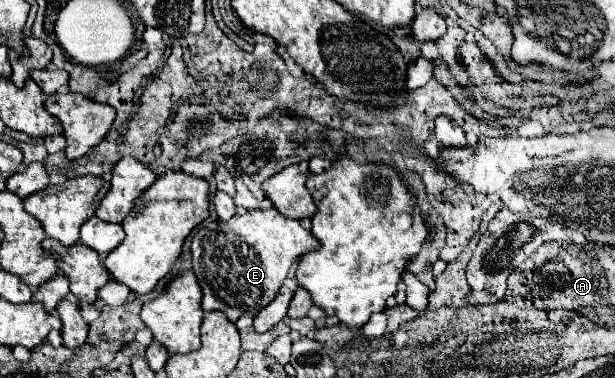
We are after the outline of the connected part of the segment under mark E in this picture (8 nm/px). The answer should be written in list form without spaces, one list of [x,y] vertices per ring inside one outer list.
[[[275,208],[265,212],[249,210],[245,214],[235,214],[227,222],[219,220],[215,230],[195,230],[191,254],[193,272],[201,280],[199,286],[203,288],[203,310],[221,310],[231,322],[235,322],[241,314],[257,314],[253,318],[255,332],[271,330],[287,314],[287,306],[293,296],[293,290],[283,286],[289,268],[303,254],[319,248],[317,244],[319,242],[299,224],[299,220],[285,218]]]

